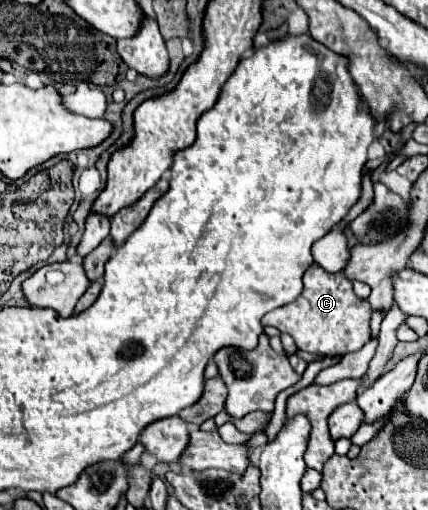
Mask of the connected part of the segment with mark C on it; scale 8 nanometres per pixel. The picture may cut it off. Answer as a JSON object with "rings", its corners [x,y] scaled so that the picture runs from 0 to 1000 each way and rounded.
{"rings":[[[729,518],[710,537],[706,576],[678,596],[626,612],[612,635],[678,655],[701,686],[752,698],[804,698],[841,686],[864,667],[864,620],[869,604],[860,588],[841,588],[827,576],[818,549],[799,533],[771,537],[743,518]]]}

